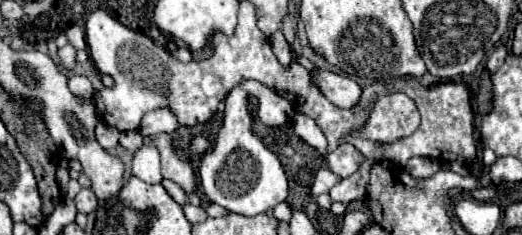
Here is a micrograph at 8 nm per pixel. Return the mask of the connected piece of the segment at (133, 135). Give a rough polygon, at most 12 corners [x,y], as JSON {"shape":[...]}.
{"shape":[[139,131],[121,132],[119,143],[134,155],[143,144]]}

